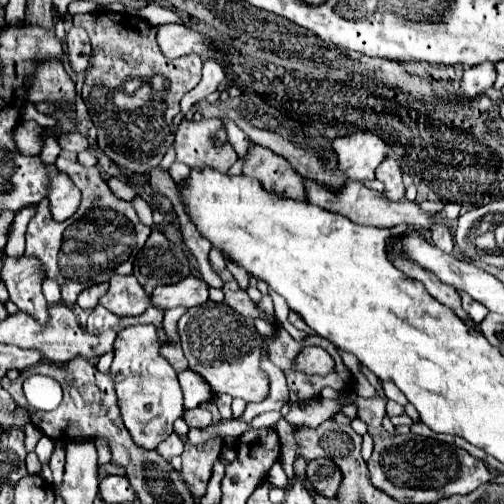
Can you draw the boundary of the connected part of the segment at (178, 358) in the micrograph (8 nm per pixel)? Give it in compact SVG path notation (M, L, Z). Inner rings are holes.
M161 345L161 357L165 357L173 365L173 369L177 373L189 369L189 365L185 363L185 357L183 357L183 351L181 351L179 345Z

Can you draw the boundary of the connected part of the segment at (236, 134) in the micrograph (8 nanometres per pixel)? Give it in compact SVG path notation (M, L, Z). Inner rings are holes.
M221 119L225 129L227 129L227 135L229 135L229 143L235 147L235 151L239 153L239 157L243 157L247 153L247 143L249 143L249 137L231 121L231 119Z

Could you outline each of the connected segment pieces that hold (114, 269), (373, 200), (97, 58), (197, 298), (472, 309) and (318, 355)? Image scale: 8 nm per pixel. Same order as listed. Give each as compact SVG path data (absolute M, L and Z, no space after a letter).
M61 151L61 155L57 157L57 167L59 171L67 173L81 189L81 205L71 219L57 223L49 215L47 199L43 199L37 207L35 217L27 225L25 237L27 253L45 261L47 277L55 279L61 285L63 303L73 305L77 301L77 295L85 287L109 281L109 277L117 273L129 275L133 271L133 261L145 245L151 229L139 221L131 203L125 203L111 193L107 181L101 177L99 167L83 167L77 161L77 155L71 151Z
M305 181L305 189L309 193L309 201L325 211L333 211L333 213L341 213L345 217L349 217L353 223L357 225L373 225L373 227L397 227L397 225L409 225L409 227L417 227L417 229L427 229L431 231L431 227L435 223L443 223L447 229L451 229L451 225L441 217L441 215L433 215L433 213L425 213L421 211L421 207L417 203L409 203L409 201L399 201L393 203L389 201L383 193L371 191L367 189L361 181L349 181L347 187L343 187L337 195L329 193L327 189Z
M85 13L73 15L73 25L81 25L91 39L91 59L85 71L83 83L83 101L89 107L89 115L93 125L97 127L97 147L111 157L121 169L137 175L147 175L153 167L157 167L167 153L167 149L175 141L175 125L173 117L179 113L181 97L197 87L201 81L203 61L197 55L185 55L181 59L169 61L161 55L155 35L157 27L149 25L141 17L125 15L125 13Z
M189 275L187 279L175 283L175 285L167 285L167 287L157 287L151 295L153 305L163 307L163 309L171 309L171 307L195 307L201 303L209 301L209 285L199 279Z
M461 293L461 301L463 301L463 309L465 309L465 313L473 319L473 323L481 323L483 319L485 319L485 315L489 313L489 309L485 307L485 305L481 305L481 303L477 303L477 301L473 301L469 295L465 295L465 293Z
M305 347L295 358L293 368L308 375L331 373L333 371L333 359L321 347Z

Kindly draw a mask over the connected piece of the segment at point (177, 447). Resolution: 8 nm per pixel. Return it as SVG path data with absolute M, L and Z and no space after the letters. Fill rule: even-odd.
M171 433L171 435L157 447L157 453L159 453L161 457L165 457L167 463L171 463L173 457L181 455L181 453L183 453L183 443L181 443L179 435L177 435L177 433Z

